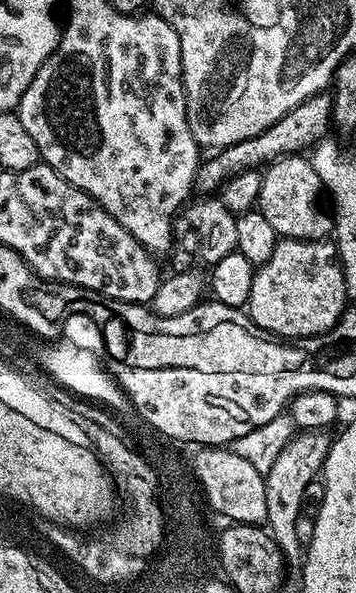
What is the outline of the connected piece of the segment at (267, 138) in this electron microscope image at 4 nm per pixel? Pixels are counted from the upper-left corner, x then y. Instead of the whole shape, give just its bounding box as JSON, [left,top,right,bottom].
[194,92,332,196]

